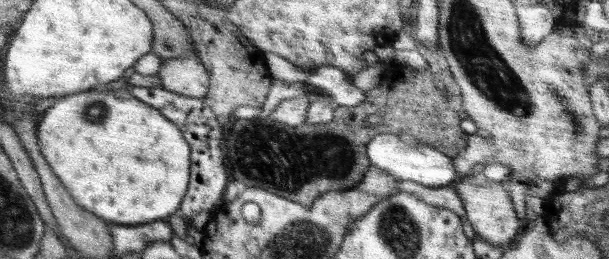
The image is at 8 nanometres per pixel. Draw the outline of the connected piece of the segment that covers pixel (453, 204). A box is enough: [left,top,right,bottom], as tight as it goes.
[393,180,479,243]

